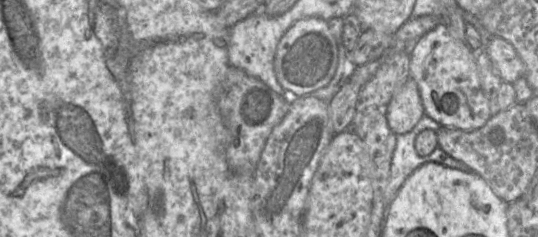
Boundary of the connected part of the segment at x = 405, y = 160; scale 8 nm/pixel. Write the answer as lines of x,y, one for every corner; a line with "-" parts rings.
425,114
411,131
396,135
396,146
392,156
390,177
386,188
387,208
406,179
428,160
419,156
415,150
417,135
426,129
436,132
436,127
440,128
441,125

